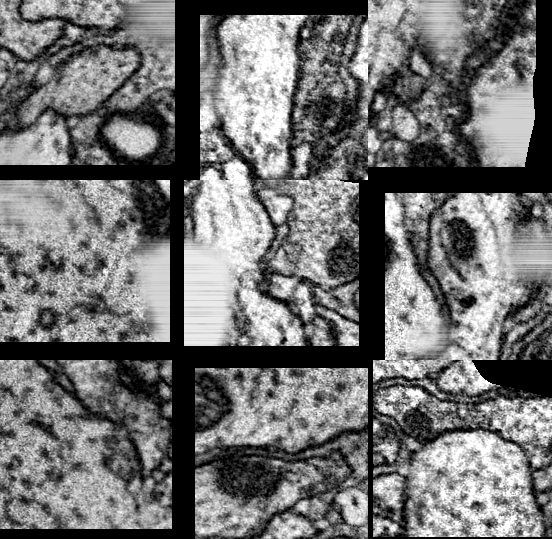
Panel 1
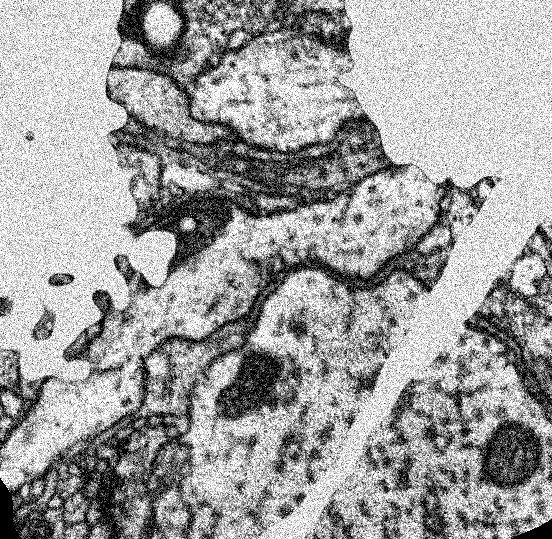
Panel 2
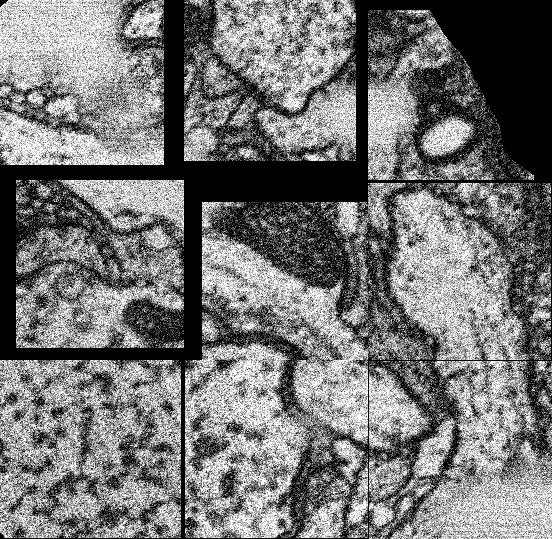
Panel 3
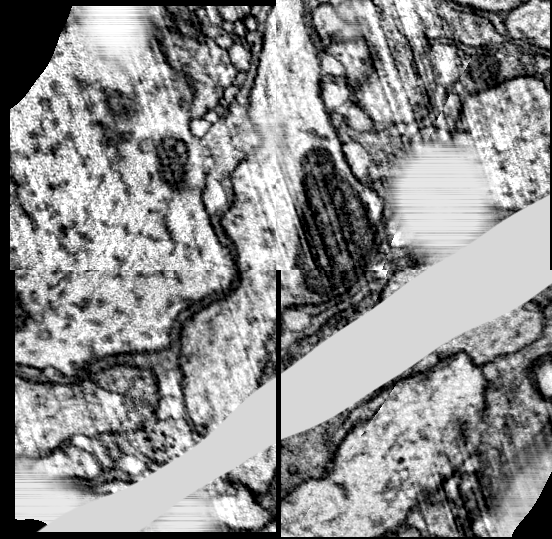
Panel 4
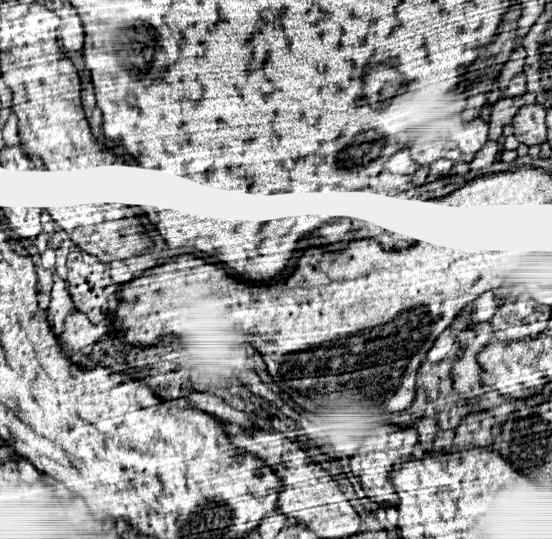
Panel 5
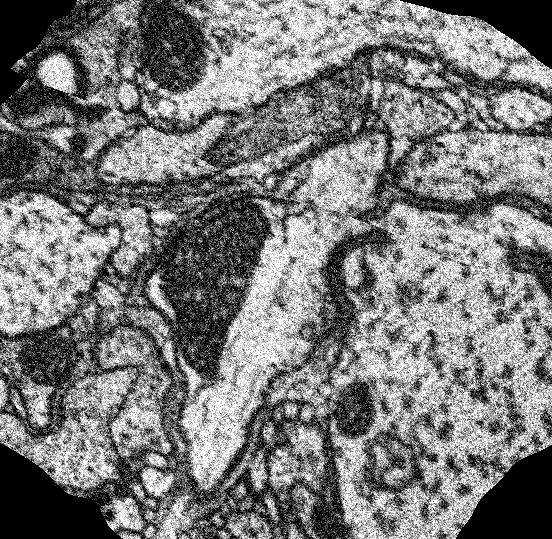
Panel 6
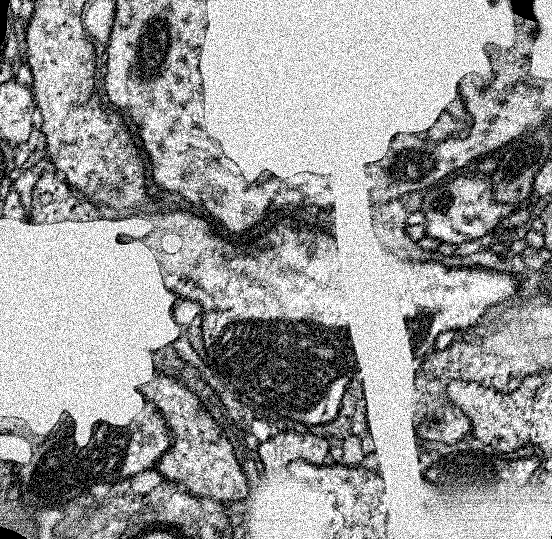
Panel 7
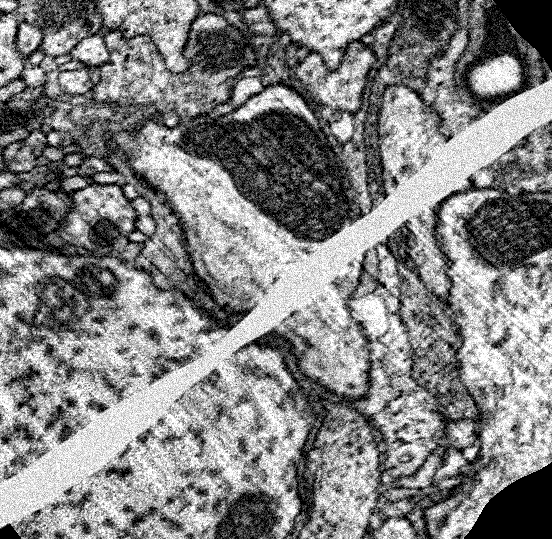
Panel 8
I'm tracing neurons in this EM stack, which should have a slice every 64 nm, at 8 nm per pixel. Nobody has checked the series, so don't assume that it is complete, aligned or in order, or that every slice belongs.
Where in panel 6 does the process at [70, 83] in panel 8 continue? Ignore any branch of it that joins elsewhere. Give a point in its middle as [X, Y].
[157, 483]

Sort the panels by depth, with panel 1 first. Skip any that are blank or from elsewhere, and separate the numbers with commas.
1, 2, 3, 4, 5, 6, 7, 8

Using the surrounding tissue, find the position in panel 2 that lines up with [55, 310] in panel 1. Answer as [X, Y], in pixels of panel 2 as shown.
[418, 430]

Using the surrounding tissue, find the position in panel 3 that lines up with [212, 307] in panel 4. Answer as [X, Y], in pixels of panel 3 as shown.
[294, 373]

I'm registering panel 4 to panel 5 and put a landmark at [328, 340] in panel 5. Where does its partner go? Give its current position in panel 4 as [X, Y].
[295, 244]

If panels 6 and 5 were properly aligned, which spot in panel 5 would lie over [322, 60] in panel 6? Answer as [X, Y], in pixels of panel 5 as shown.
[114, 392]

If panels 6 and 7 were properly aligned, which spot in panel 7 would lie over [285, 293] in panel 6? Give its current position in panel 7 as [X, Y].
[284, 283]

